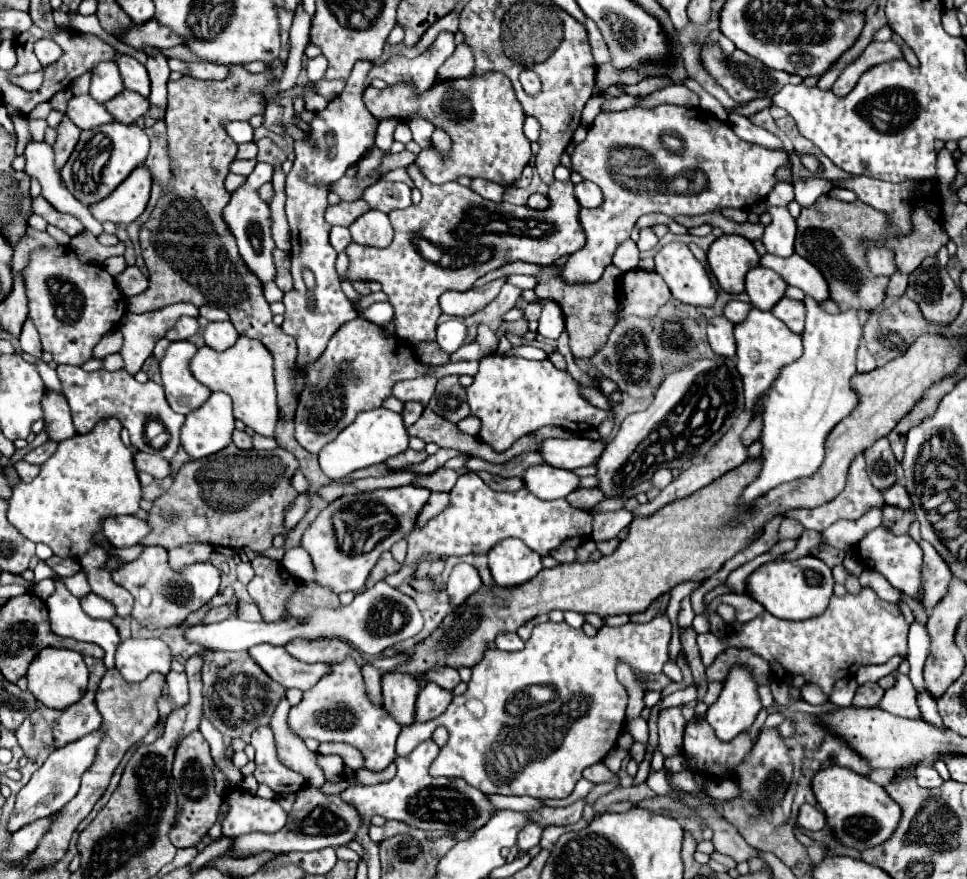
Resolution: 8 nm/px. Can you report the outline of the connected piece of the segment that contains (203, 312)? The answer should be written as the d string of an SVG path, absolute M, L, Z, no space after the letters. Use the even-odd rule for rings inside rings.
M202 306L200 308L200 316L204 316L206 320L214 322L214 320L228 320L228 312L222 308L210 308L210 306Z

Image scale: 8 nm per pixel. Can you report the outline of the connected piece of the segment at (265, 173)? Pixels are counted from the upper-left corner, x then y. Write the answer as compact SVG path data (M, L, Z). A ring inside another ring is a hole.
M258 162L254 172L248 176L246 184L240 186L236 192L232 192L232 200L228 202L228 206L224 208L224 220L230 228L230 232L236 236L238 248L240 248L240 256L244 260L244 264L252 270L252 274L262 282L274 282L276 278L276 266L272 260L272 250L274 250L274 240L270 234L270 208L266 202L260 200L258 196L258 188L266 182L272 180L272 166Z

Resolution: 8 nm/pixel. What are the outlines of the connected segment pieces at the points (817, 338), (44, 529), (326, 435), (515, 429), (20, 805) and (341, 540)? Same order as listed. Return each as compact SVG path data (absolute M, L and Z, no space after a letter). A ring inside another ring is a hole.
M810 296L804 306L804 354L782 368L780 376L764 396L762 432L758 436L762 442L762 470L758 478L746 486L742 498L738 498L736 506L740 512L752 512L760 496L784 482L810 478L824 462L824 442L828 434L858 406L858 394L850 384L852 376L856 376L856 350L858 338L862 336L858 310L828 314Z
M106 418L100 420L88 434L76 434L68 442L60 442L58 450L40 466L40 474L30 484L20 480L18 486L12 488L12 498L8 500L10 524L16 526L28 540L48 544L56 556L80 558L92 544L100 544L108 550L110 544L100 530L100 522L118 514L134 514L142 498L134 458L130 448L122 444L120 430L122 424L116 418Z
M356 318L346 322L330 340L326 352L316 364L308 368L308 386L300 394L298 410L294 416L296 440L302 448L318 454L328 442L332 442L348 424L354 422L362 410L380 408L382 402L392 396L392 386L400 380L416 378L420 374L432 374L436 378L450 374L474 376L478 370L476 362L460 362L450 366L428 368L420 364L412 352L412 346L396 336L386 336L376 324Z
M488 354L480 358L480 370L474 376L472 386L466 388L470 414L482 422L478 442L488 444L496 452L508 450L518 438L550 424L573 433L582 433L598 428L614 410L604 411L591 405L578 394L580 384L570 376L554 368L550 360L532 362L516 356Z
M96 730L60 750L54 750L48 760L44 762L44 766L34 772L34 776L30 778L30 782L18 792L16 796L16 808L8 820L8 832L14 834L16 830L20 830L26 824L32 824L38 818L46 818L52 816L54 812L58 812L60 808L64 808L76 794L80 788L80 778L82 774L92 766L94 756L96 756L96 746L102 740L102 732Z
M400 486L392 490L362 492L358 496L342 496L334 500L328 508L322 510L322 514L318 514L318 518L302 538L302 548L310 554L316 570L314 582L322 588L332 590L334 594L342 594L348 590L360 592L364 588L368 572L378 562L380 554L390 550L392 544L406 538L414 530L416 516L426 504L428 496L430 490L424 490L422 486ZM338 512L342 514L340 534L334 526L334 514ZM356 526L358 540L352 540L352 532L356 534Z

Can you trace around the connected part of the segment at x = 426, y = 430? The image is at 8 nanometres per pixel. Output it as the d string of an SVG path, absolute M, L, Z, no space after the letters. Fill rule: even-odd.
M424 410L424 414L420 416L420 420L408 428L410 436L422 438L426 444L434 442L440 448L454 448L460 452L466 452L470 456L478 456L480 444L476 444L474 436L462 434L456 424L446 422L444 418L438 418L432 410Z

